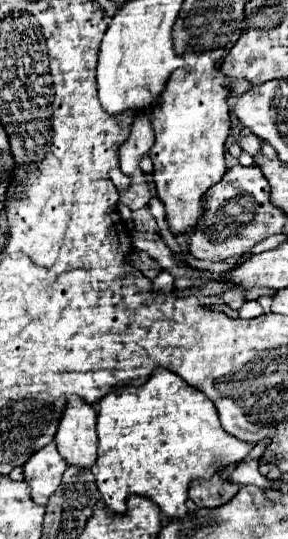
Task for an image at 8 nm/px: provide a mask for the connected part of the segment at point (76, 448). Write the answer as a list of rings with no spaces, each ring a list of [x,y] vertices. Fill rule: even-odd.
[[[68,398],[56,432],[56,446],[68,466],[90,470],[97,458],[97,412],[82,398]]]

